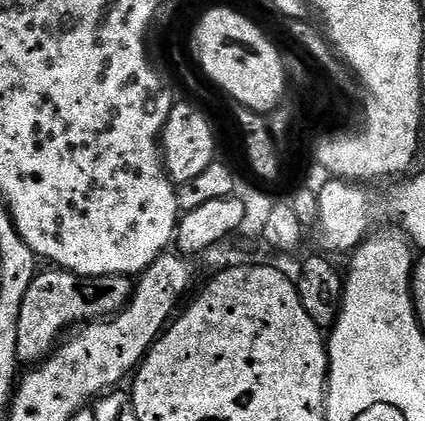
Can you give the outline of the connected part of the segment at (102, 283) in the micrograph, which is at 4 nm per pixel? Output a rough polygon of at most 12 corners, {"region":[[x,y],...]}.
{"region":[[37,272],[18,315],[18,359],[45,360],[67,325],[111,318],[131,276]]}

